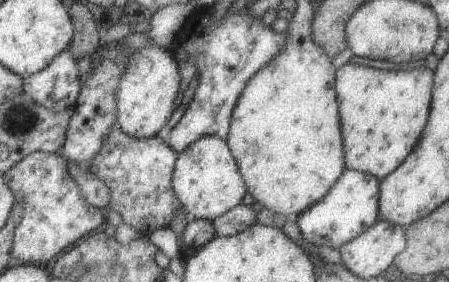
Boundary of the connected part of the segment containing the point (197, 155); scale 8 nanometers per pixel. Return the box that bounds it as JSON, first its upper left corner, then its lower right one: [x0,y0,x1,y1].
[170,136,246,221]

